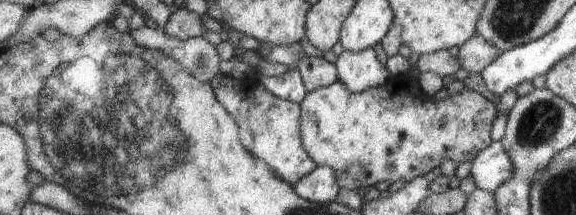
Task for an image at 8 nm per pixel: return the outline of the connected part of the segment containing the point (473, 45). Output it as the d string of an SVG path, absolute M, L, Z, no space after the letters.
M476 33L459 47L457 58L466 71L482 73L483 69L492 64L501 53L492 42Z

